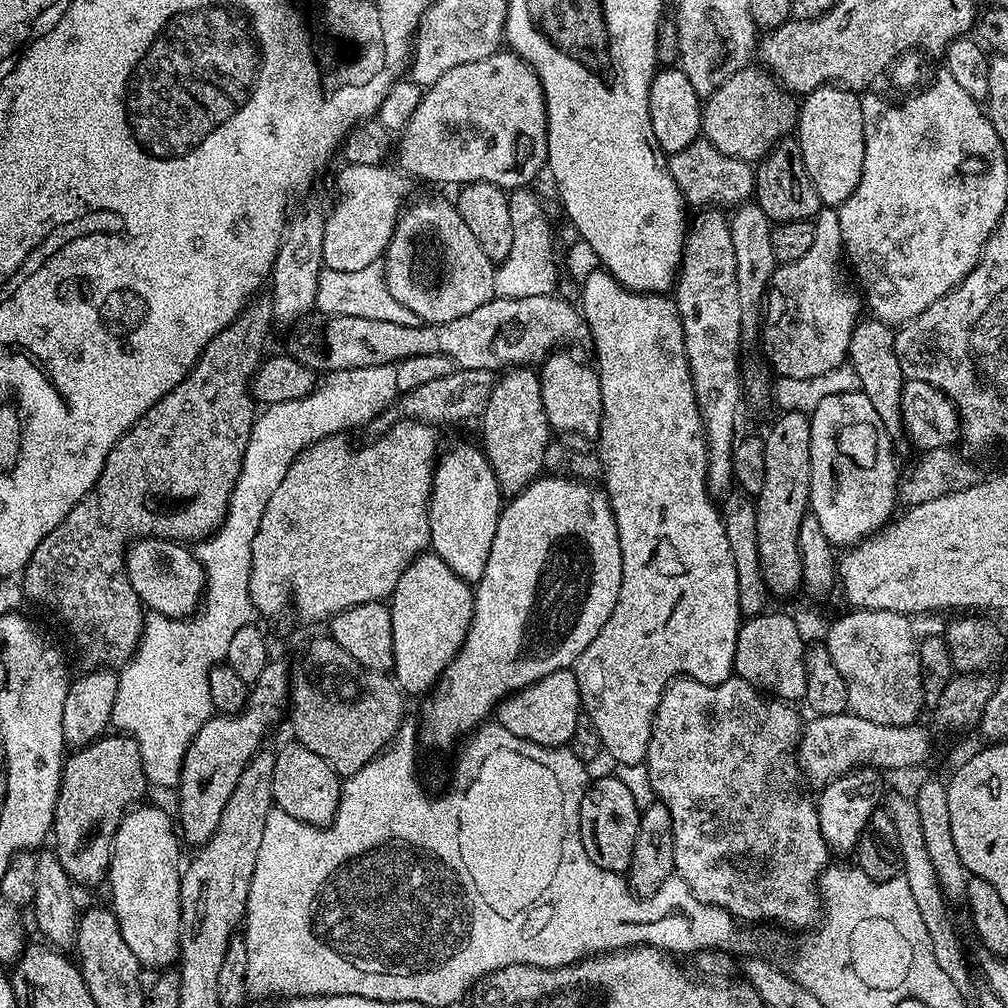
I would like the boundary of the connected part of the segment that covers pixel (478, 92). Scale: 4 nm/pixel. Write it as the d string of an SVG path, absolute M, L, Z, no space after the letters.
M499 50L490 54L488 58L483 58L482 61L468 62L465 65L454 66L452 70L446 70L436 82L423 89L418 102L418 110L414 110L414 118L410 118L410 122L405 126L403 132L399 133L398 151L395 156L397 160L395 163L400 172L415 178L417 181L429 180L432 184L456 184L455 186L486 182L505 190L527 189L531 185L528 183L539 172L545 171L548 162L548 111L544 105L544 91L539 78L536 77L536 71L522 57L511 50Z

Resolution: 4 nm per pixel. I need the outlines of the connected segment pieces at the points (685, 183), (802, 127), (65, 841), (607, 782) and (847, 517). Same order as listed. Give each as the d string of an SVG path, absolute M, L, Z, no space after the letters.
M703 138L690 142L686 150L678 150L667 157L668 173L684 195L689 205L696 206L739 206L753 199L756 190L756 173L747 160L730 158Z
M823 84L821 88L803 97L794 132L806 162L806 174L810 174L814 190L818 190L821 205L824 208L839 209L846 198L858 190L858 182L862 178L862 162L866 158L860 96L847 88Z
M105 734L93 740L85 748L75 749L65 759L64 768L60 772L60 789L56 799L56 809L52 819L51 839L56 839L54 851L58 862L62 862L62 870L72 879L73 885L105 883L108 874L108 863L112 857L114 834L129 810L141 803L144 791L149 791L148 776L142 766L142 750L138 750L138 742L132 736L123 734Z
M619 775L600 776L591 781L588 789L584 791L582 806L580 807L580 837L582 846L586 846L586 854L594 866L602 866L602 870L610 870L621 874L627 873L632 864L632 855L634 854L634 838L638 834L640 825L640 814L642 808L634 802L634 796L626 786L622 786Z
M861 391L832 394L819 402L810 414L810 466L812 485L810 486L810 512L818 518L822 531L833 546L855 546L861 540L876 535L893 519L898 508L898 471L896 456L892 453L894 442L888 436L878 410L870 403L870 398Z

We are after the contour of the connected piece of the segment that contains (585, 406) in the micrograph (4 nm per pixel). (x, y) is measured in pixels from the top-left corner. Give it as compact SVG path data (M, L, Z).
M557 350L539 365L542 406L546 410L549 429L553 433L577 432L592 438L599 433L602 418L602 394L600 373L591 363L583 364L571 356L571 351Z

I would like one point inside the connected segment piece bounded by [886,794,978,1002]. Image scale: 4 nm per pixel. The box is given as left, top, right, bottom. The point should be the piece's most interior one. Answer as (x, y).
(917, 868)

